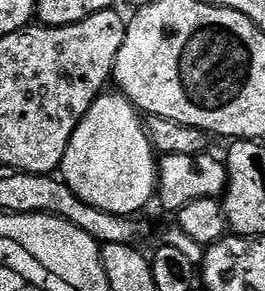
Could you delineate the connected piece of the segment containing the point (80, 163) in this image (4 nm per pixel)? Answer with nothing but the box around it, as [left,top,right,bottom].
[67,91,159,217]

